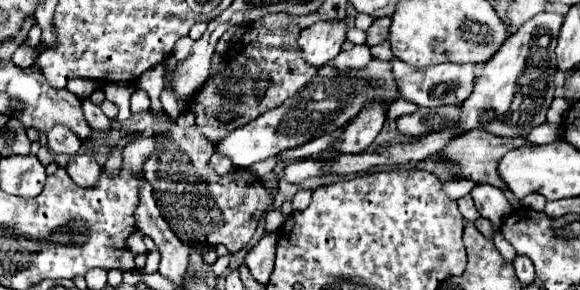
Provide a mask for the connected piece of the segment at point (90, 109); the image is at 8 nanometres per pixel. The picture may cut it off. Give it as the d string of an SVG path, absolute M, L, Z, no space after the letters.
M83 98L81 104L83 104L83 114L85 114L91 128L95 128L99 132L105 132L111 128L111 120L101 112L101 108L97 104L91 102L91 98Z

